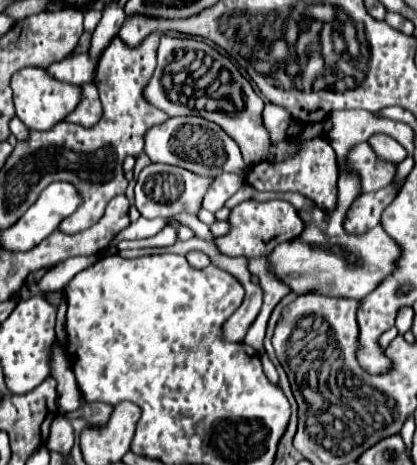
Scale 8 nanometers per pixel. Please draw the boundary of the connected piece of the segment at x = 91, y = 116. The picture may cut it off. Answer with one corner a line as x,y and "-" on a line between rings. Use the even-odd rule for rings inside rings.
93,83
83,85
83,99
79,103
79,107
67,117
67,121
71,123
81,123
81,121
99,121
101,119
101,101
97,95
97,89

